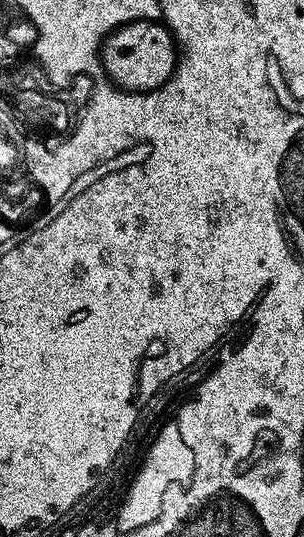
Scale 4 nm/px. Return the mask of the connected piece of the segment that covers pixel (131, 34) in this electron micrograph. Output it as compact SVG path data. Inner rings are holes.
M161 21L128 23L113 32L101 48L101 62L110 80L122 91L144 93L166 87L177 71L179 48L169 28Z

